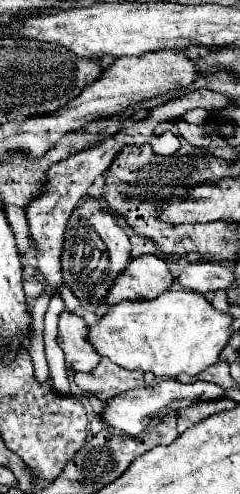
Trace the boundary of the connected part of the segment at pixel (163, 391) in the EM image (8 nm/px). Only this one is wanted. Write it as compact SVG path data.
M164 379L158 381L154 387L142 387L142 389L132 389L126 393L120 393L118 397L114 397L112 401L106 403L102 417L108 425L122 429L128 435L138 435L147 428L152 417L160 417L166 413L172 413L180 407L188 407L190 403L196 401L210 401L210 399L218 399L224 395L224 389L216 383L210 381L194 381L194 383L180 383L178 379Z

